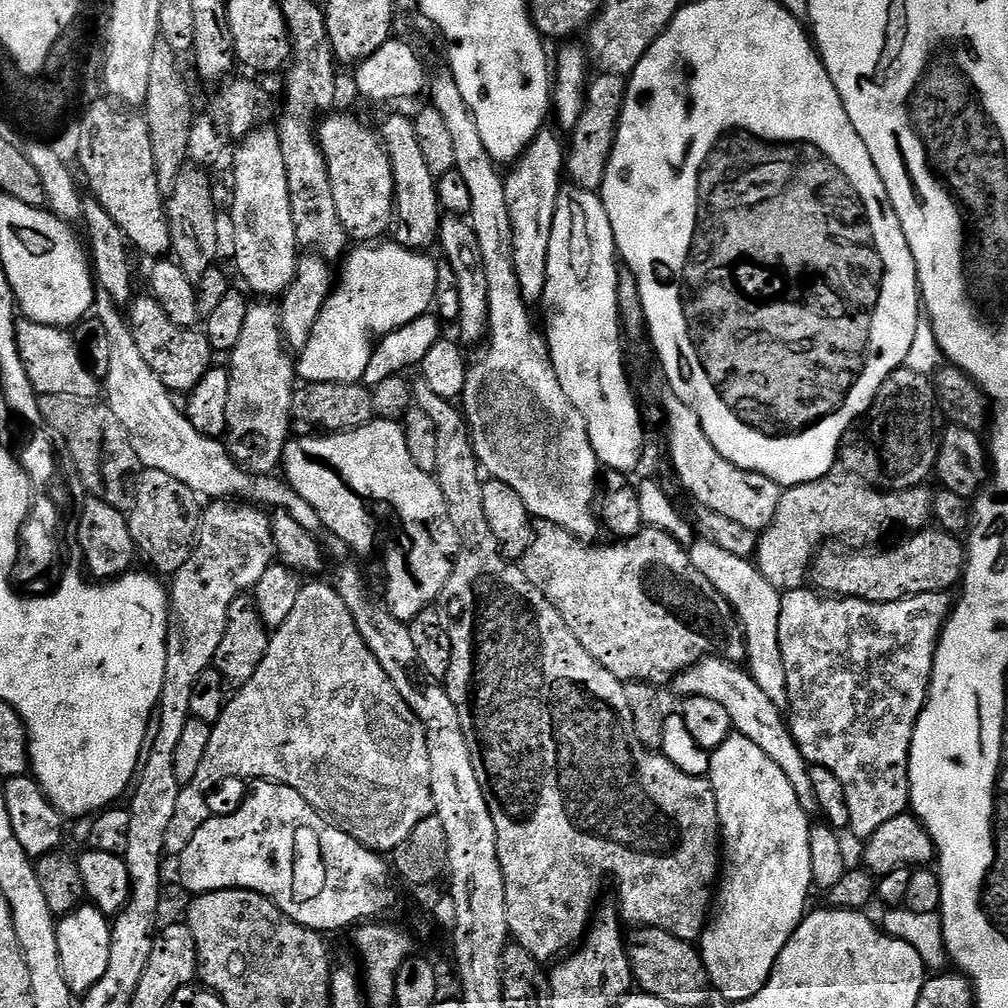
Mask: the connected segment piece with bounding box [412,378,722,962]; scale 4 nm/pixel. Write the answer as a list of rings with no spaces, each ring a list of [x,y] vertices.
[[[423,378],[412,384],[415,407],[426,410],[434,421],[434,430],[438,438],[438,466],[435,478],[442,494],[446,498],[446,506],[450,514],[450,522],[454,522],[454,530],[460,536],[460,553],[452,565],[452,573],[446,586],[440,592],[443,615],[446,617],[450,634],[450,670],[446,687],[450,694],[450,702],[454,702],[454,710],[458,710],[458,722],[462,722],[462,734],[466,734],[466,746],[470,746],[470,762],[474,762],[474,774],[478,774],[478,786],[482,786],[482,794],[486,794],[486,806],[490,806],[490,818],[494,818],[494,834],[498,836],[498,862],[502,866],[502,878],[506,886],[506,922],[511,939],[519,948],[526,950],[541,962],[555,961],[563,957],[569,950],[575,949],[587,933],[588,925],[597,911],[596,899],[600,896],[600,887],[607,876],[616,879],[616,896],[620,899],[618,911],[625,921],[632,926],[641,928],[657,928],[674,934],[674,938],[682,938],[689,942],[699,941],[709,920],[710,909],[714,901],[714,885],[722,865],[722,833],[720,831],[720,815],[718,802],[712,789],[711,779],[702,776],[682,774],[674,762],[670,762],[659,751],[642,746],[638,742],[638,734],[634,734],[634,718],[630,718],[630,706],[626,706],[624,684],[606,666],[602,666],[574,638],[570,626],[562,622],[562,614],[554,610],[554,606],[526,578],[523,567],[510,561],[500,553],[498,538],[494,538],[494,530],[490,530],[490,522],[486,522],[486,509],[482,506],[482,490],[484,480],[482,469],[476,461],[472,437],[468,434],[468,422],[463,411],[453,401],[438,398],[430,386],[426,386]]]

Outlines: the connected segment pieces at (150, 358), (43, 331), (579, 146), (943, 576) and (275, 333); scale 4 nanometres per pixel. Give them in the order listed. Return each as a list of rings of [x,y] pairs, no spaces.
[[[150,294],[137,295],[132,303],[127,305],[126,319],[132,327],[134,343],[142,354],[142,359],[158,374],[162,386],[166,386],[169,392],[190,393],[198,382],[213,367],[214,353],[207,336],[196,328],[183,328],[174,326],[170,318],[162,311],[162,306]]]
[[[20,318],[16,321],[16,345],[22,366],[26,370],[26,378],[30,378],[33,390],[40,396],[74,394],[74,398],[92,402],[99,397],[96,395],[101,395],[101,381],[88,372],[71,331]]]
[[[600,72],[599,75],[587,85],[584,93],[584,109],[578,118],[578,122],[570,130],[570,136],[566,144],[566,176],[575,187],[585,188],[588,192],[599,193],[602,186],[602,178],[606,178],[606,166],[610,162],[610,154],[614,146],[614,138],[616,137],[616,127],[620,121],[622,106],[626,90],[628,89],[627,79],[613,72]]]
[[[925,530],[909,535],[889,552],[864,550],[839,552],[839,547],[824,546],[817,551],[810,565],[810,584],[817,593],[828,598],[849,596],[875,604],[898,602],[908,596],[948,592],[961,583],[964,575],[966,548],[955,535],[943,530]]]
[[[272,302],[256,303],[249,307],[246,323],[242,325],[242,334],[238,338],[238,346],[230,354],[232,364],[227,365],[230,395],[226,401],[226,447],[241,468],[257,474],[272,474],[281,467],[284,447],[290,439],[288,431],[294,425],[292,394],[298,380],[297,365],[294,363],[293,353],[286,347],[284,333],[280,331],[279,307]]]

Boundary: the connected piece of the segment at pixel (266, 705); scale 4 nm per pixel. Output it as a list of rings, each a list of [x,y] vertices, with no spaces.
[[[305,583],[301,587],[298,602],[294,602],[294,610],[286,617],[286,622],[282,622],[282,626],[271,633],[266,658],[262,658],[262,666],[258,666],[258,670],[254,670],[254,678],[250,678],[250,682],[239,685],[235,692],[236,697],[233,700],[231,697],[225,703],[222,714],[212,725],[210,746],[206,746],[206,754],[202,758],[202,763],[198,765],[198,774],[194,774],[192,781],[180,789],[178,807],[174,809],[174,818],[170,818],[170,830],[166,830],[164,850],[169,857],[179,857],[180,852],[186,850],[190,838],[194,838],[194,834],[198,834],[198,826],[207,822],[210,815],[208,791],[211,790],[212,784],[222,783],[227,776],[233,776],[236,780],[248,780],[247,782],[273,780],[275,784],[285,784],[298,790],[298,794],[302,794],[302,798],[306,798],[306,802],[310,802],[310,806],[314,806],[320,815],[332,821],[337,828],[342,829],[346,834],[350,834],[350,838],[354,838],[360,844],[365,844],[367,848],[381,854],[391,853],[393,848],[406,842],[410,830],[414,830],[414,826],[418,826],[418,822],[422,822],[422,818],[433,815],[430,750],[426,750],[426,734],[422,722],[418,722],[418,718],[410,710],[410,706],[406,706],[402,694],[398,694],[398,690],[394,690],[394,682],[390,682],[390,678],[386,678],[386,670],[382,670],[382,666],[378,666],[378,658],[374,658],[374,654],[370,654],[370,646],[366,646],[362,634],[358,634],[358,626],[354,626],[354,618],[350,618],[350,610],[342,602],[342,598],[336,593],[336,589],[331,583]]]

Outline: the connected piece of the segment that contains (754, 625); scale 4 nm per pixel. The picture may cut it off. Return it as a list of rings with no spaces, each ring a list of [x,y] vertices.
[[[696,538],[688,548],[688,556],[698,569],[698,574],[702,574],[702,578],[706,578],[718,594],[722,594],[744,632],[748,651],[746,670],[776,708],[787,709],[786,666],[782,666],[782,650],[778,646],[781,589],[770,586],[751,559],[729,554],[727,550],[722,550],[722,546],[714,546],[714,542],[709,540]]]

